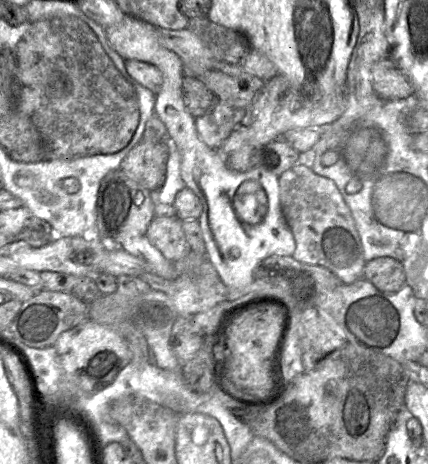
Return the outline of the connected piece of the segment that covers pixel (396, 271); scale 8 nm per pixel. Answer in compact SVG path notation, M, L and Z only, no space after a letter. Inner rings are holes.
M387 256L366 262L364 278L386 293L397 292L406 285L406 276L402 264Z

